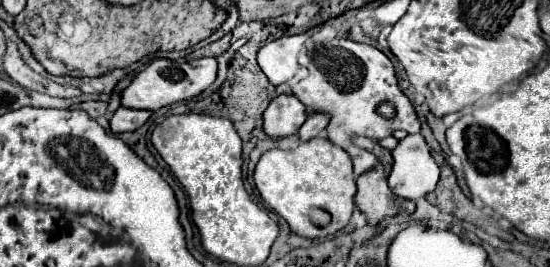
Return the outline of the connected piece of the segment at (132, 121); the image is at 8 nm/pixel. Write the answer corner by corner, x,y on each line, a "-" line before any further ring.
119,107
113,117
109,119
109,127
113,133
125,133
139,129
147,119
151,117
151,111
139,111
139,109
125,109

